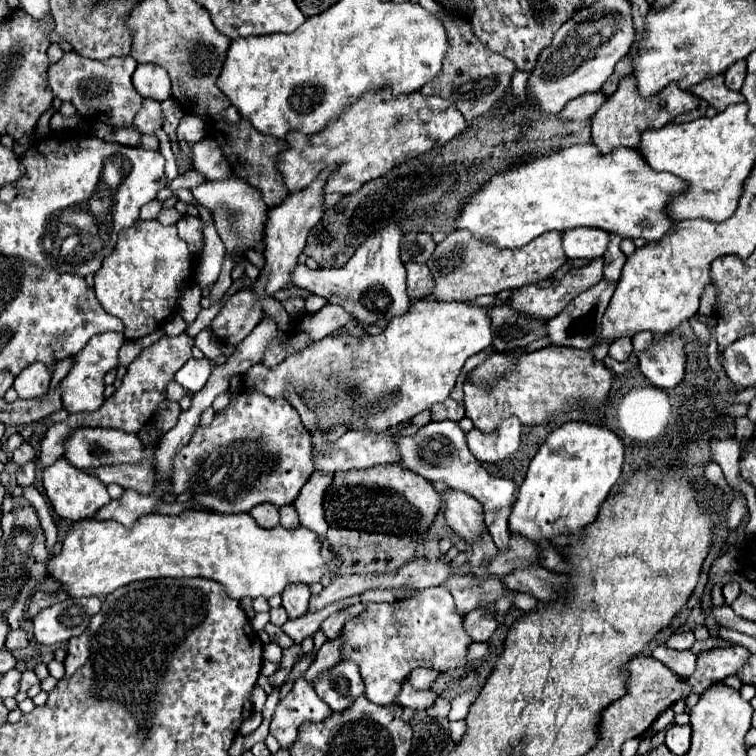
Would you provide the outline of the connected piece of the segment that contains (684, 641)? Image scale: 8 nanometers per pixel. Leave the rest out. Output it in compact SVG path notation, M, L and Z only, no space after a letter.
M686 631L686 633L676 633L676 635L672 635L668 641L666 641L666 645L670 647L670 649L690 649L692 645L694 645L694 633L692 631Z

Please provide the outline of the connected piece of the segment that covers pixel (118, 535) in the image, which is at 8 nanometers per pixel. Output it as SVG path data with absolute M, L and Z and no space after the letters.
M186 509L180 515L142 515L132 527L124 527L116 521L94 521L94 519L82 519L72 525L68 531L62 553L48 561L48 573L58 579L64 587L68 587L68 593L72 597L102 597L112 591L116 591L122 585L128 585L132 581L142 579L158 579L158 577L206 577L212 581L218 581L226 587L228 595L232 599L256 599L264 595L266 599L274 595L282 595L284 587L292 583L304 583L312 585L322 581L324 575L334 575L340 569L340 559L330 549L330 565L324 561L322 555L322 541L320 537L306 529L298 527L288 531L282 525L276 525L272 529L260 527L248 513L238 515L222 515L212 511L192 511Z

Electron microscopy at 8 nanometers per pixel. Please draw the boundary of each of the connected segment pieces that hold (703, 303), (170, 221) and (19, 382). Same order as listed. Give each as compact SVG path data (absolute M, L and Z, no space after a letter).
M712 285L706 287L702 299L700 299L700 309L698 313L700 315L712 315L716 311L716 289Z
M170 207L170 209L162 209L156 219L158 219L162 225L174 225L174 223L178 223L180 217L182 217L182 215L176 211L176 207Z
M34 363L26 367L16 379L14 389L18 391L20 399L34 399L48 391L50 387L50 373L42 363Z

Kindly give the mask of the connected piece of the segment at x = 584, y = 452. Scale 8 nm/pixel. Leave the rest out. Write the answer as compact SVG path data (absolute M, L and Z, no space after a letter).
M584 421L560 425L548 435L528 465L526 479L518 489L518 499L508 519L510 531L530 541L540 541L584 529L596 519L602 501L616 485L622 461L624 445L610 429Z

